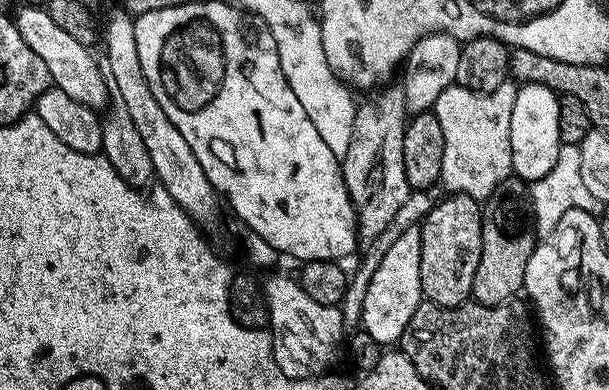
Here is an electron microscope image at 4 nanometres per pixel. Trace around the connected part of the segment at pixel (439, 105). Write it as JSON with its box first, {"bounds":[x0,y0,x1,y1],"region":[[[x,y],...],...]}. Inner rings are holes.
{"bounds":[433,79,519,199],"region":[[[508,79],[490,93],[477,93],[460,84],[452,84],[436,99],[433,107],[434,118],[444,131],[444,163],[441,184],[447,185],[451,194],[462,193],[465,197],[485,199],[494,194],[495,189],[512,177],[512,107],[516,103],[519,86]]]}

